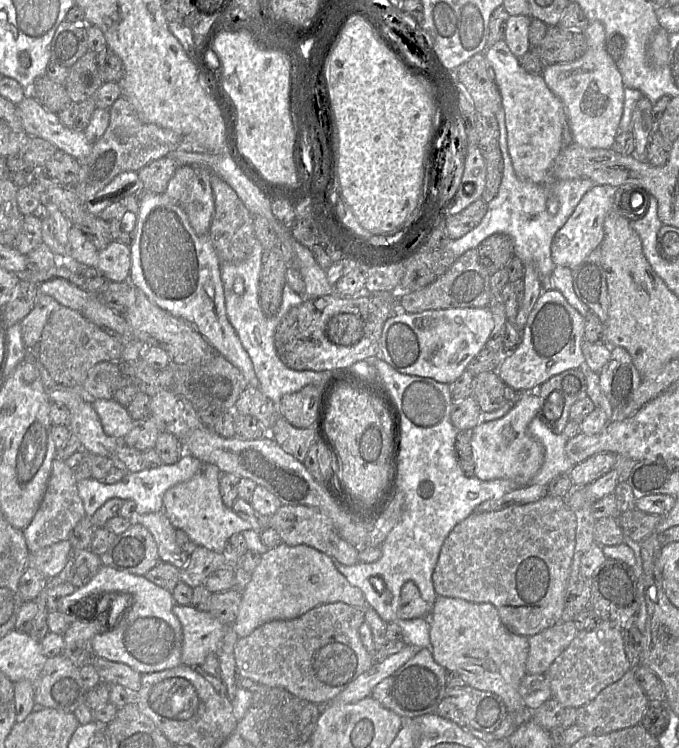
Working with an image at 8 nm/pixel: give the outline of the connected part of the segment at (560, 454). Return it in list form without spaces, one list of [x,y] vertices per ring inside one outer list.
[[[533,417],[528,425],[529,433],[544,447],[544,460],[528,485],[547,485],[558,474],[568,473],[575,465],[565,453],[568,438],[552,432],[538,417]]]

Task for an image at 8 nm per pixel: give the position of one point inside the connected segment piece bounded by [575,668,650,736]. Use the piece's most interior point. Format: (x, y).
(622, 704)

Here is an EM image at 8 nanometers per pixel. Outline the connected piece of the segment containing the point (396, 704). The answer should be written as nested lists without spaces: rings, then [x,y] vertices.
[[[422,648],[392,675],[378,683],[371,697],[403,719],[432,714],[444,698],[445,674],[446,669],[435,662],[431,650]]]

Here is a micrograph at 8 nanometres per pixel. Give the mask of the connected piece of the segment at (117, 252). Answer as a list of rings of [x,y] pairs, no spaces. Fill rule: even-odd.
[[[112,241],[99,251],[96,266],[112,282],[129,280],[131,270],[131,251],[129,245]]]

